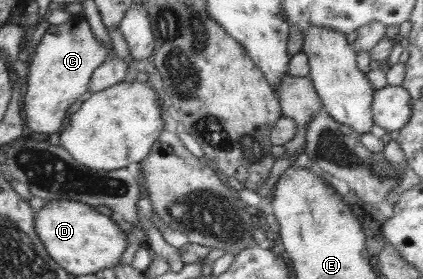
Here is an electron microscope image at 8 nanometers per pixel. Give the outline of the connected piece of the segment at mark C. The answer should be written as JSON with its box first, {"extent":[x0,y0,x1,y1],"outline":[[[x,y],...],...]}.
{"extent":[22,19,116,134],"outline":[[[71,19],[65,24],[51,24],[31,58],[27,93],[22,103],[22,114],[29,131],[41,134],[60,132],[69,106],[89,92],[89,80],[95,69],[116,56],[113,46],[103,45],[95,39],[87,20]]]}

